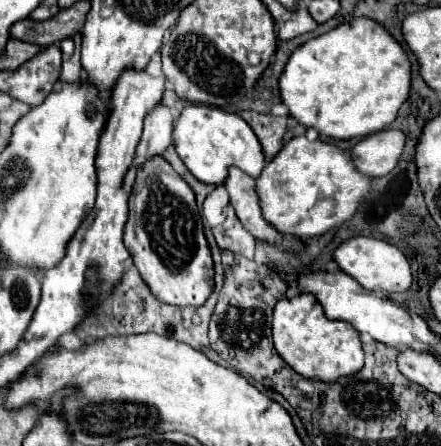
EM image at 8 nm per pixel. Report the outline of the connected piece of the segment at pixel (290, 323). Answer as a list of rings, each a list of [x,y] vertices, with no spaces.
[[[313,294],[281,298],[273,312],[273,344],[279,356],[301,376],[315,380],[339,380],[363,368],[359,332],[343,320],[329,320]]]

